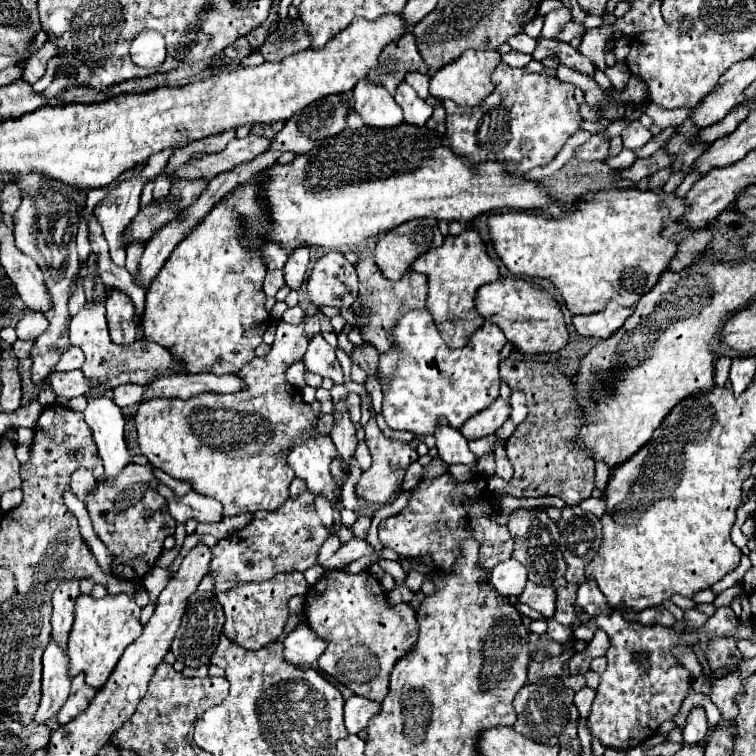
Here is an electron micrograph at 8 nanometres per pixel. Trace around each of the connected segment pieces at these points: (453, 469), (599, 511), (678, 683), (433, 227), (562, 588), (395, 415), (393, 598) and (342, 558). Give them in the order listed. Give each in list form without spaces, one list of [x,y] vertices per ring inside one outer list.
[[[450,465],[448,473],[454,475],[458,479],[458,483],[464,483],[466,479],[472,477],[472,467],[468,467],[468,465]]]
[[[594,497],[584,499],[584,501],[580,503],[580,507],[582,507],[584,511],[594,513],[598,519],[600,519],[600,517],[606,513],[606,503],[604,503],[604,501],[600,501],[600,499],[594,499]]]
[[[614,611],[612,615],[598,615],[596,625],[610,637],[610,649],[606,653],[608,669],[600,677],[592,713],[586,717],[586,725],[592,737],[598,737],[602,745],[612,749],[632,749],[652,737],[658,727],[672,719],[692,685],[692,675],[670,653],[678,639],[674,629],[664,625],[640,625],[624,621]]]
[[[414,219],[380,237],[374,249],[378,269],[390,281],[398,281],[410,269],[412,261],[444,243],[436,219]]]
[[[556,579],[554,581],[554,589],[556,589],[556,615],[554,619],[562,625],[574,625],[578,623],[586,623],[588,617],[584,613],[580,613],[576,609],[576,585],[568,583],[566,579]]]
[[[426,309],[406,313],[398,325],[392,329],[396,345],[392,351],[380,355],[380,377],[388,389],[384,391],[384,403],[382,403],[382,415],[392,429],[410,431],[414,435],[432,435],[438,423],[438,417],[444,415],[452,427],[460,429],[468,417],[488,409],[492,401],[500,395],[500,377],[498,377],[498,365],[500,365],[500,351],[506,345],[504,333],[494,323],[484,323],[484,327],[474,333],[470,343],[464,349],[450,351],[444,339],[440,337],[440,331],[432,319],[432,315]]]
[[[396,585],[386,597],[388,597],[388,605],[394,607],[394,605],[400,605],[400,603],[410,603],[414,595],[406,585]]]
[[[352,539],[344,545],[340,545],[340,549],[328,559],[322,563],[324,571],[328,569],[344,569],[348,563],[352,563],[354,559],[366,555],[366,553],[372,553],[374,549],[368,545],[368,541],[360,541],[360,539]]]

